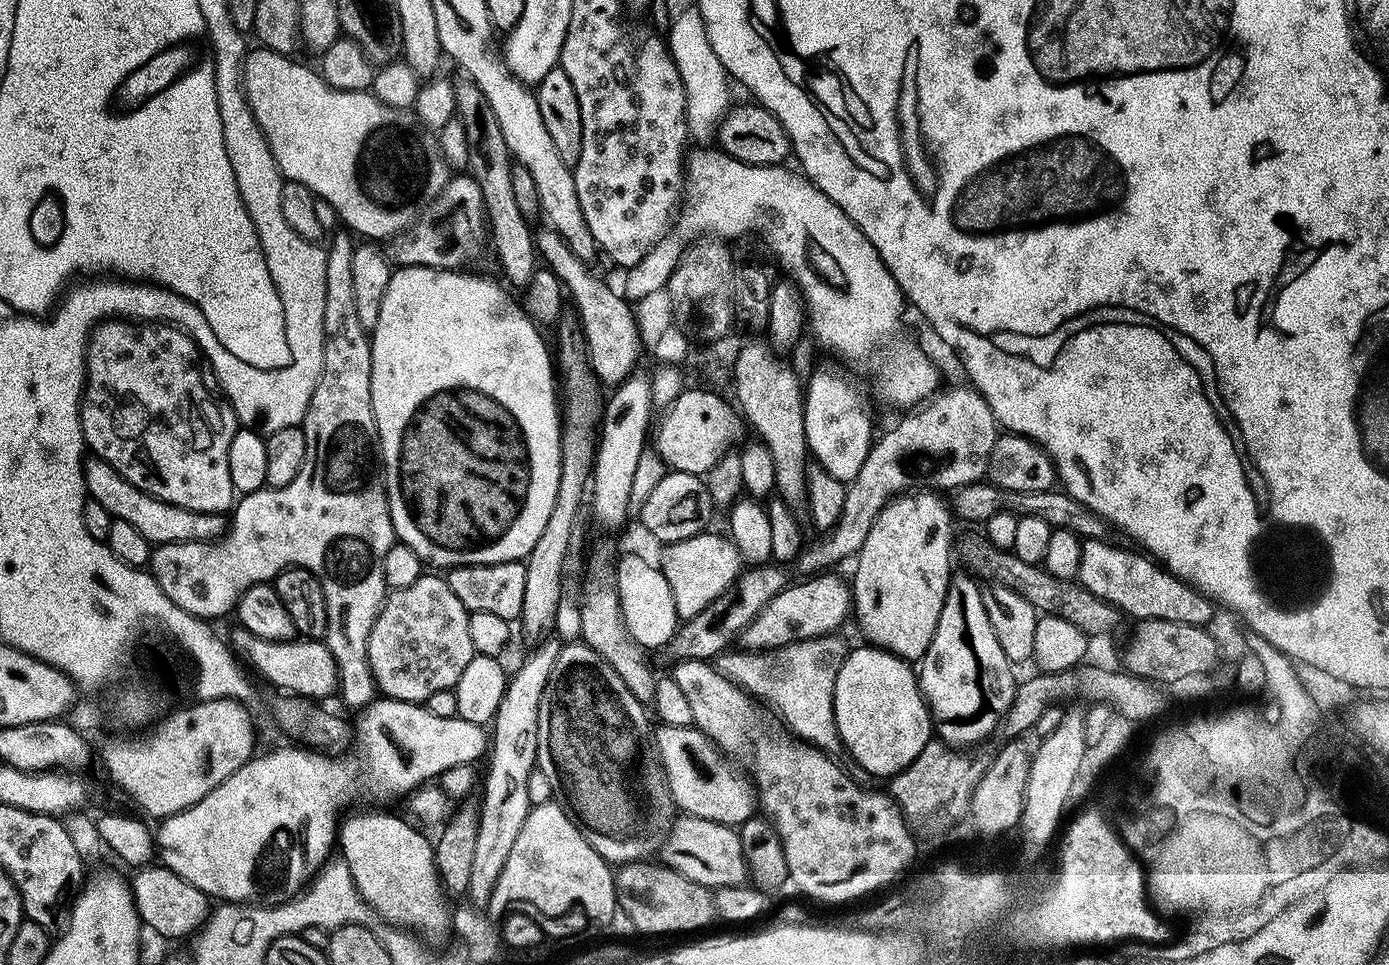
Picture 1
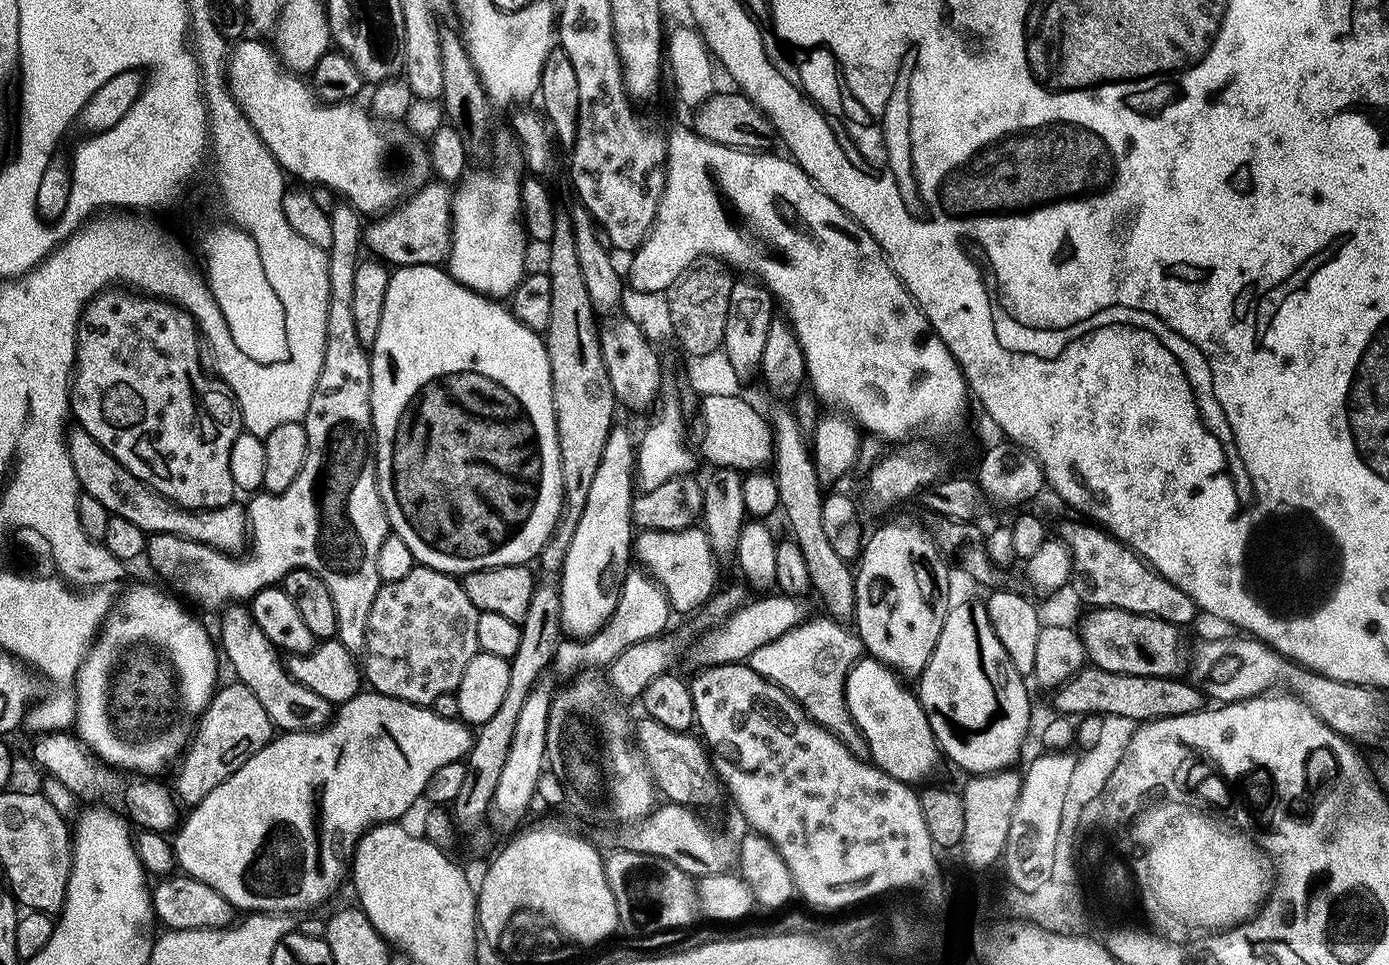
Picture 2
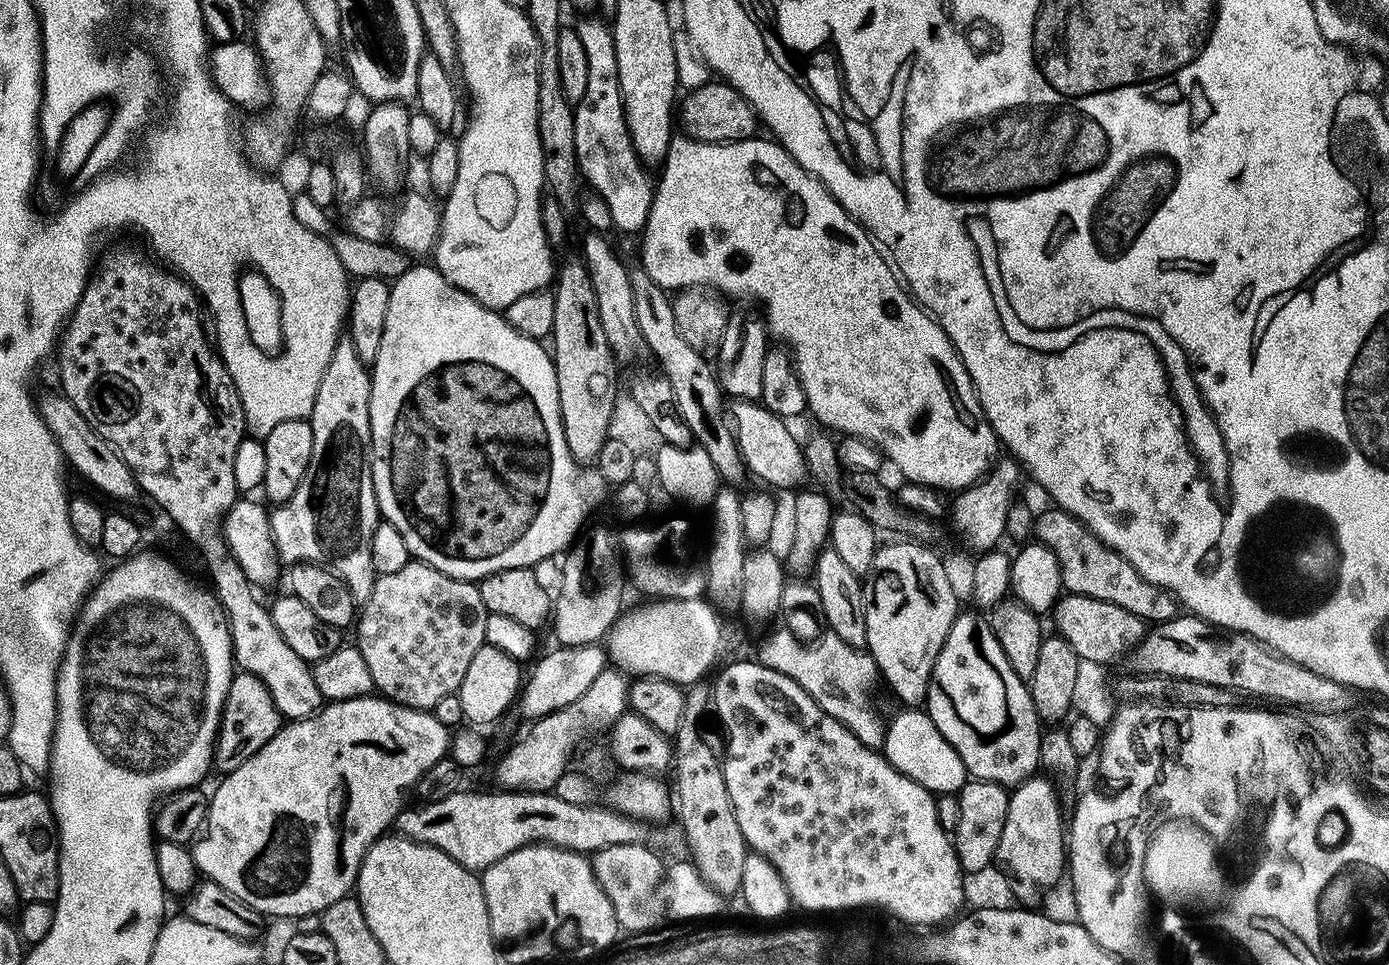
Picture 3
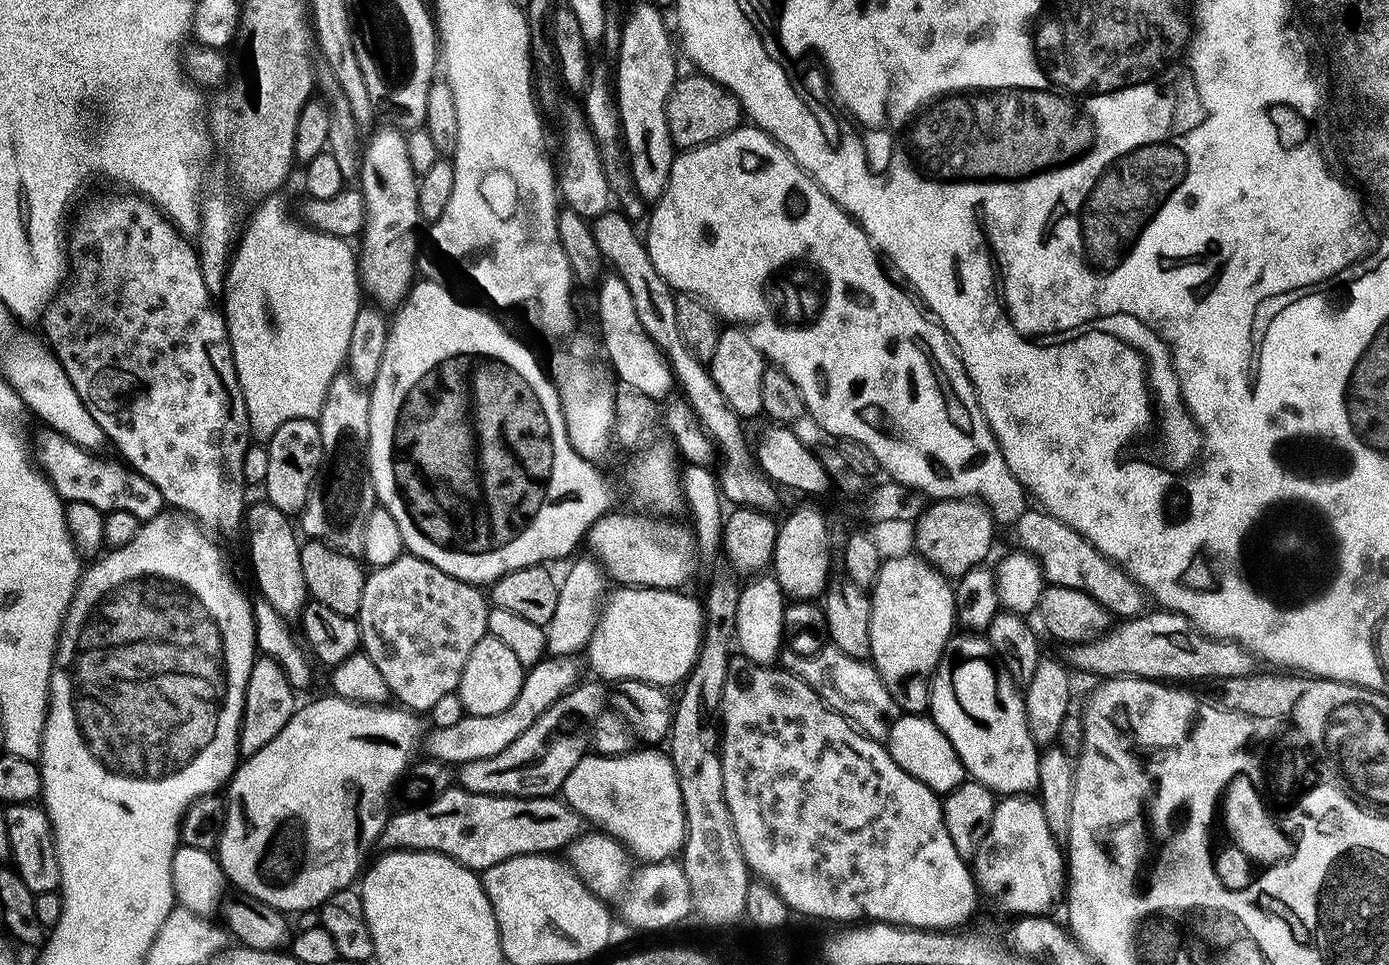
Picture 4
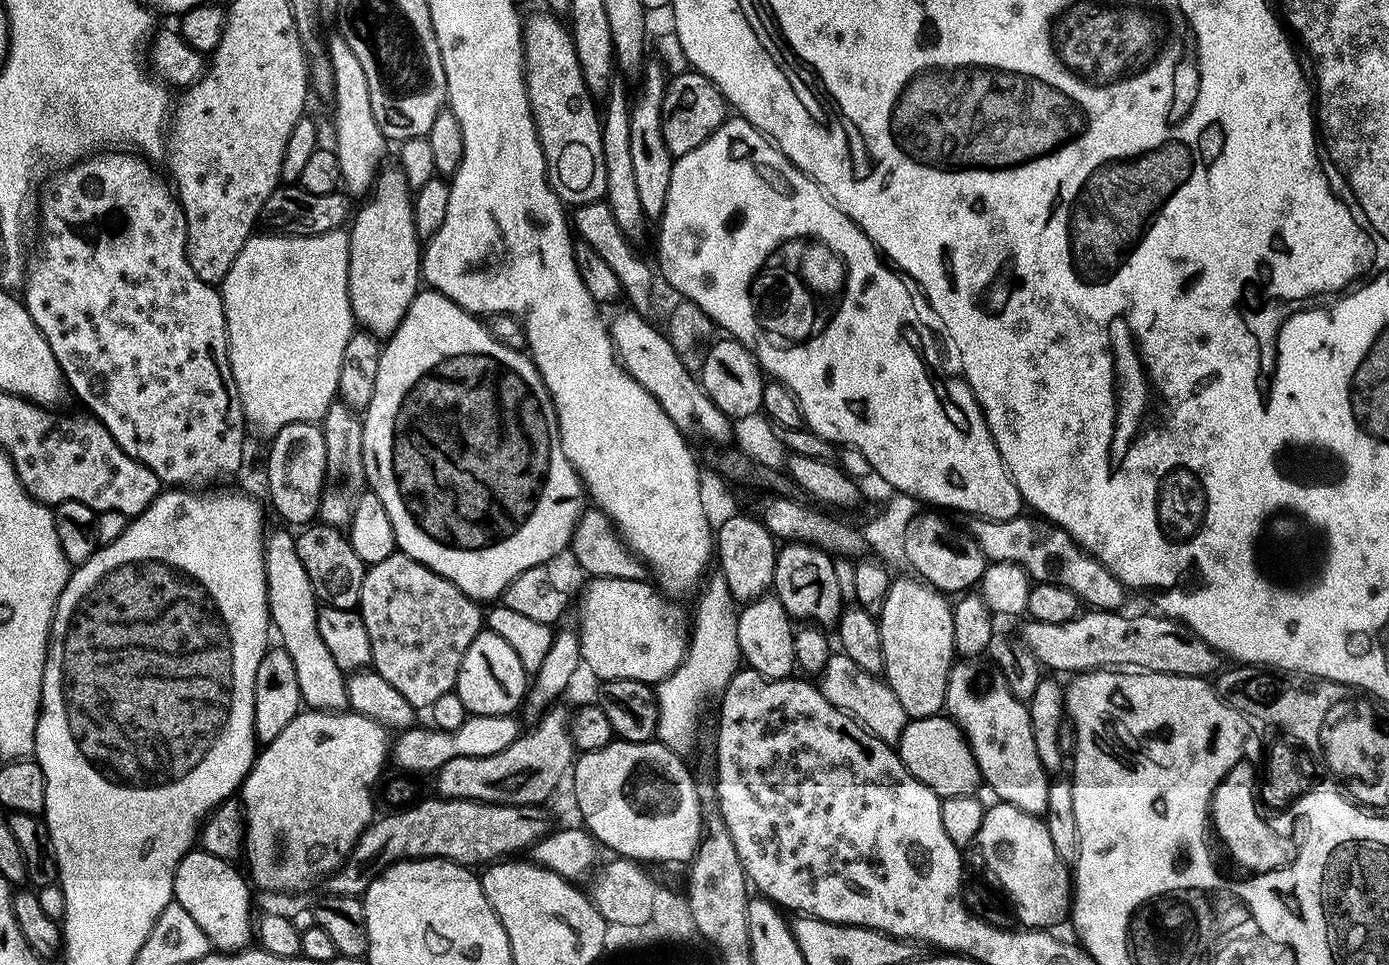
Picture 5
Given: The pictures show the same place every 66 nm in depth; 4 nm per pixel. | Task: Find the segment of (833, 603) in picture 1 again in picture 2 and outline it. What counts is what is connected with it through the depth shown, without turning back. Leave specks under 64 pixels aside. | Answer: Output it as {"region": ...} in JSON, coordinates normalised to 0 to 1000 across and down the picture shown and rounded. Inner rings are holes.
{"region":[[[550,616],[541,626],[536,625],[523,642],[516,646],[513,655],[510,655],[497,673],[498,680],[502,684],[502,689],[512,690],[513,688],[528,688],[538,685],[546,669],[551,669],[554,665],[562,663],[567,655],[569,655],[580,641],[579,630],[577,623],[572,618],[564,616]]]}

